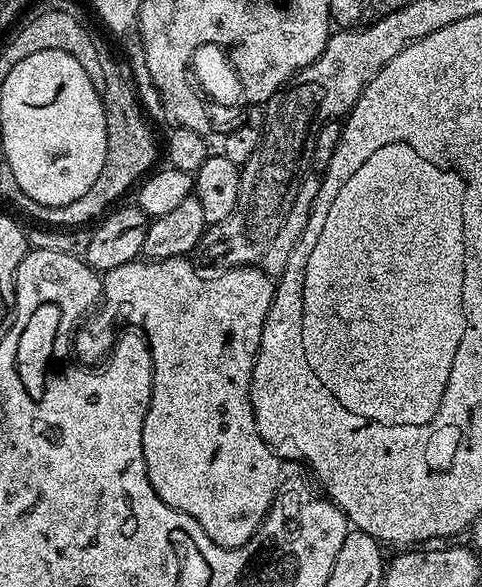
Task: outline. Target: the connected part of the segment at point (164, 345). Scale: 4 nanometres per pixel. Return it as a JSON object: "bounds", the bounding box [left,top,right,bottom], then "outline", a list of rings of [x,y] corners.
{"bounds":[113,256,282,548],"outline":[[[176,256],[166,260],[141,258],[127,264],[120,273],[119,287],[113,290],[113,297],[117,301],[135,302],[135,318],[153,359],[151,402],[143,422],[147,478],[155,494],[167,506],[195,518],[211,542],[224,548],[238,548],[265,521],[282,483],[282,461],[259,434],[249,397],[253,363],[257,360],[263,326],[275,295],[275,280],[260,266],[233,266],[237,268],[229,268],[218,276],[204,276],[191,261]]]}

